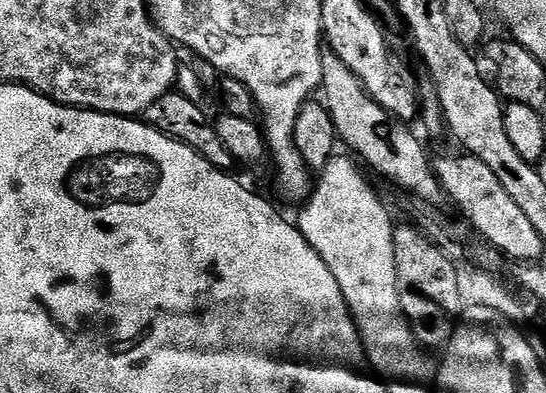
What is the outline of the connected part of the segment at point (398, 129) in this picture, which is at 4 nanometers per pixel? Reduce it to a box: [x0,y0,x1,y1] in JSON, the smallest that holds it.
[319,52,447,208]

